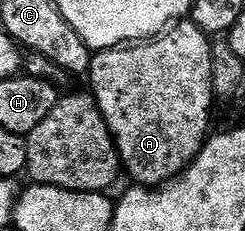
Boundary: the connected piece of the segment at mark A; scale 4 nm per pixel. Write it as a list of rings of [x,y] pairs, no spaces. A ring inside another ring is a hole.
[[[186,18],[161,33],[160,36],[138,42],[132,46],[122,46],[120,48],[106,48],[98,51],[93,57],[91,66],[87,73],[87,81],[93,89],[91,95],[96,100],[99,110],[103,114],[103,118],[109,127],[109,133],[112,134],[114,142],[117,143],[117,155],[121,157],[121,167],[133,179],[132,183],[137,186],[160,186],[173,180],[181,175],[186,168],[192,164],[194,158],[201,153],[201,149],[205,146],[205,141],[210,135],[209,115],[213,112],[213,100],[215,101],[215,93],[213,90],[213,71],[211,70],[211,58],[213,57],[213,46],[210,37],[205,35],[203,30],[199,30],[199,26],[193,24],[192,19]]]

